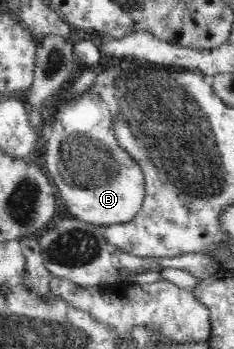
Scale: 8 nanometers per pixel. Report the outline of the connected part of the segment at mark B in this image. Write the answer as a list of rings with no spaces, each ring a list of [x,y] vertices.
[[[87,91],[62,106],[51,124],[45,167],[61,194],[63,214],[103,227],[135,219],[146,193],[144,173],[119,145],[109,106],[96,93]]]

